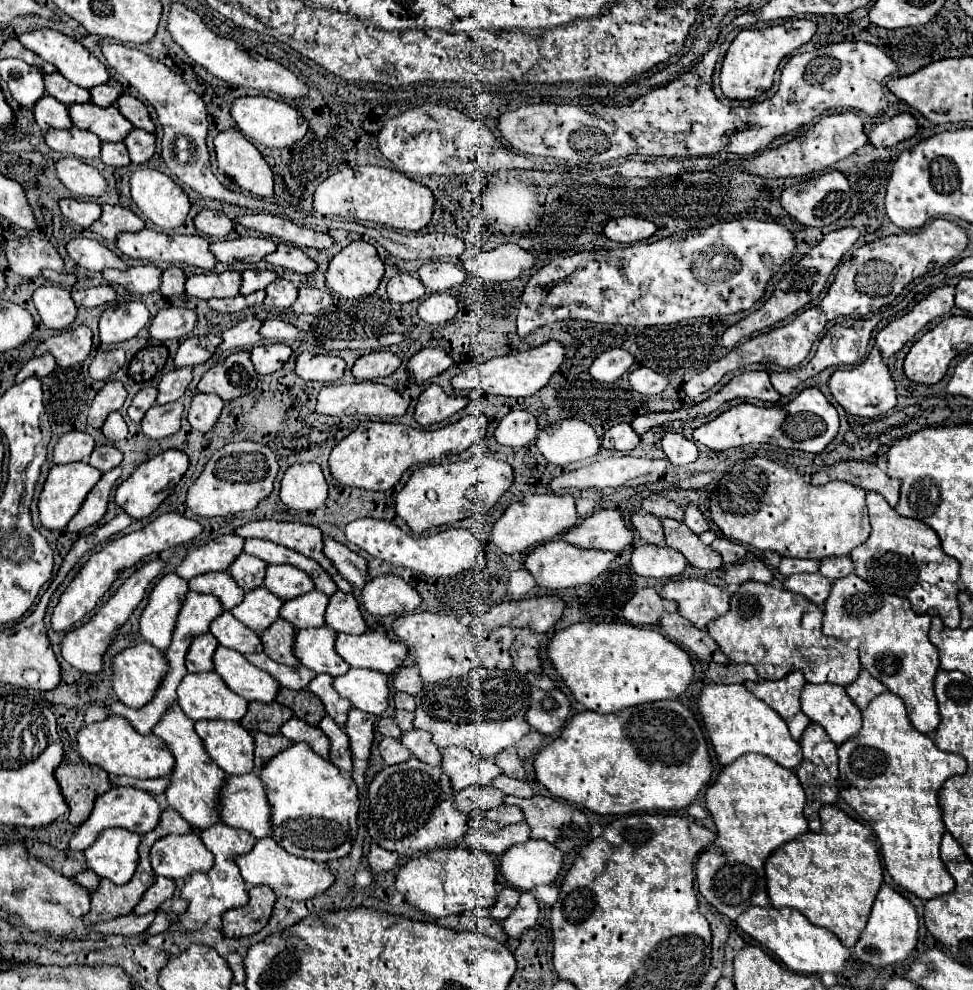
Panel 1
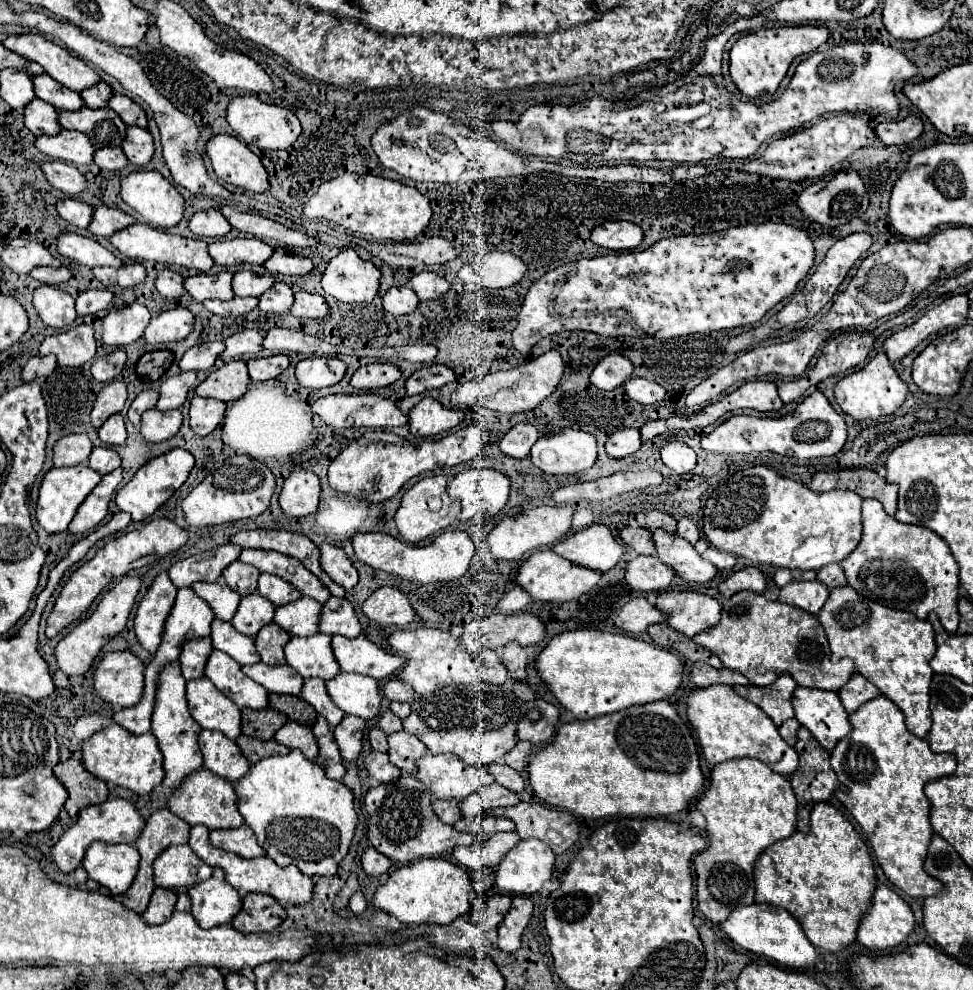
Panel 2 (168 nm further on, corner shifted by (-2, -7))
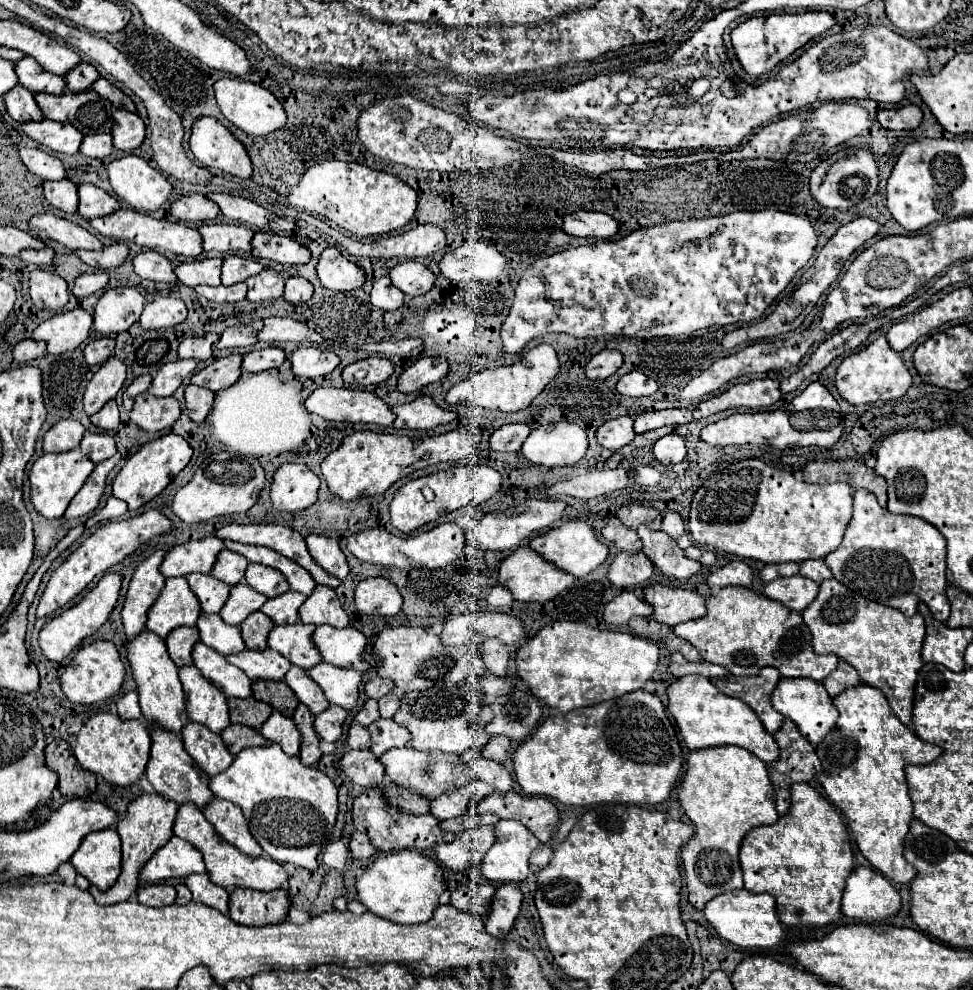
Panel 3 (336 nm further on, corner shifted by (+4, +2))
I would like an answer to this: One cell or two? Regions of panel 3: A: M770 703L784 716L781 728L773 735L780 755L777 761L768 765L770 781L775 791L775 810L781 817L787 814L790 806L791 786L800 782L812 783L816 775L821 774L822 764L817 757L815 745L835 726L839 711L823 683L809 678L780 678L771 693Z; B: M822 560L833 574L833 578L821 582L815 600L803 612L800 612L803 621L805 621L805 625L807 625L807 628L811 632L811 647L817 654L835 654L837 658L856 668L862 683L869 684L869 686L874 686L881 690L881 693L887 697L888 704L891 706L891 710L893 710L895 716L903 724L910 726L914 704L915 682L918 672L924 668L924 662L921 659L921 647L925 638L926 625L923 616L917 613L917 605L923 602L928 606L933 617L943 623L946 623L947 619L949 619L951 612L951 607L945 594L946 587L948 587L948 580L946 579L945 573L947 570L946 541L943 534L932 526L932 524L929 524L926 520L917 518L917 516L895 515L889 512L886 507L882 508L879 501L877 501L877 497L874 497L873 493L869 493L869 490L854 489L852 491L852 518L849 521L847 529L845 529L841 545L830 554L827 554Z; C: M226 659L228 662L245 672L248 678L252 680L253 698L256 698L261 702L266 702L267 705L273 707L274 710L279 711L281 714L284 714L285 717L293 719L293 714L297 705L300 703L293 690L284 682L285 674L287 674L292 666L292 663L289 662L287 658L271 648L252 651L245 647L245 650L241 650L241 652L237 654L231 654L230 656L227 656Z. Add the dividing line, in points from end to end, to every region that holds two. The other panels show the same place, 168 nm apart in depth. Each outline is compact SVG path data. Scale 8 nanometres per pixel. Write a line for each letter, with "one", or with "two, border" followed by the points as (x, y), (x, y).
A: two, border (784, 719), (790, 719), (797, 730), (814, 747)
B: two, border (833, 578), (868, 599), (894, 607), (905, 615), (910, 616), (916, 613)
C: two, border (252, 681), (255, 679), (280, 679), (283, 681)

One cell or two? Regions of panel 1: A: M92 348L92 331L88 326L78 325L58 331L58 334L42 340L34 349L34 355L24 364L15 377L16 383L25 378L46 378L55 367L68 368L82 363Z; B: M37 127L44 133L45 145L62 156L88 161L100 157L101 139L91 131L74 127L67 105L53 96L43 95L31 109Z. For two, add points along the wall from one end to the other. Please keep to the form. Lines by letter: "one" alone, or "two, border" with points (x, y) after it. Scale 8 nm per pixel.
A: two, border (34, 355), (38, 356), (49, 352), (54, 357), (55, 363), (58, 366)
B: two, border (73, 127), (66, 129), (50, 128), (43, 132)

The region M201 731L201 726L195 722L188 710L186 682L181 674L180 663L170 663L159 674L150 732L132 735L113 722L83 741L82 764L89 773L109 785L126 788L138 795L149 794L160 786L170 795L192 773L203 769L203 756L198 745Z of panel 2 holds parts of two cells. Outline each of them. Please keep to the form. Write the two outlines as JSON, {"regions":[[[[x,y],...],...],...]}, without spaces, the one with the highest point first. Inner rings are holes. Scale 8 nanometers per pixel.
{"regions":[[[[170,663],[159,674],[156,703],[151,720],[150,732],[156,738],[160,754],[163,757],[164,779],[160,788],[170,795],[179,789],[192,773],[203,769],[203,756],[198,745],[198,736],[202,729],[191,717],[186,699],[186,682],[181,674],[180,663]]],[[[113,722],[83,741],[82,754],[82,764],[89,773],[109,785],[126,788],[138,795],[149,794],[164,779],[163,757],[152,732],[132,735]]]]}

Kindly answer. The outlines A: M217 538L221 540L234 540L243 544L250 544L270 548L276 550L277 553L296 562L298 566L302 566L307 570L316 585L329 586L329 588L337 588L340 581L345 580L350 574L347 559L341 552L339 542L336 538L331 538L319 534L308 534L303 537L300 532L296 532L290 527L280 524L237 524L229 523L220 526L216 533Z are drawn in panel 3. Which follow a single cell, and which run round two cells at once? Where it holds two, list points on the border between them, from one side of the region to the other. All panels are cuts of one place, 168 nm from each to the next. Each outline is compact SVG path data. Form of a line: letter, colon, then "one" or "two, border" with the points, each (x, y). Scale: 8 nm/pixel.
A: two, border (304, 537), (306, 549), (312, 559), (340, 580)

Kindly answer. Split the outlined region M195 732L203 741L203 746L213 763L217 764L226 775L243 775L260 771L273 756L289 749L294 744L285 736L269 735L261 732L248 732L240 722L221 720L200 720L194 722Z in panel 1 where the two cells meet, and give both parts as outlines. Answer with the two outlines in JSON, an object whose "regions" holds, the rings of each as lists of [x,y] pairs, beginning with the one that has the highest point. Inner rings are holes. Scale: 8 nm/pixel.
{"regions":[[[[200,720],[194,728],[213,763],[226,775],[254,772],[254,740],[240,722]]],[[[251,732],[250,734],[254,740],[254,766],[257,772],[273,756],[289,749],[294,744],[294,742],[285,738],[281,733],[269,735],[261,732]]]]}

